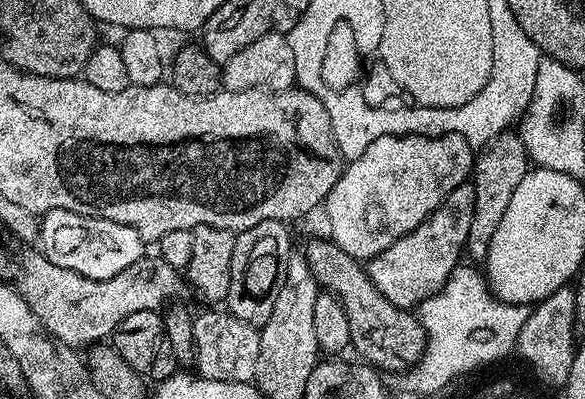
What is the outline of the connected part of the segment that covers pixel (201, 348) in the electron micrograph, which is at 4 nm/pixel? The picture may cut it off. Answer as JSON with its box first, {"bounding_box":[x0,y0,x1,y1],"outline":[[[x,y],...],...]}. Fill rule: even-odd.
{"bounding_box":[194,310,260,382],"outline":[[[206,310],[194,318],[194,359],[197,375],[204,380],[250,382],[256,374],[256,358],[260,358],[260,331],[255,325],[236,318],[229,310]]]}

